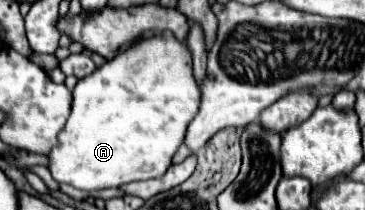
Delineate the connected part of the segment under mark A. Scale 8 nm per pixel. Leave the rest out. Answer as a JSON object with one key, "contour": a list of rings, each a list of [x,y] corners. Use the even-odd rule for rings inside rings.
{"contour":[[[170,33],[142,39],[76,83],[72,113],[64,131],[58,135],[58,147],[46,155],[48,169],[58,183],[88,193],[106,187],[120,187],[130,181],[160,177],[166,173],[172,155],[182,145],[186,127],[196,117],[198,107],[200,89],[192,75],[192,57],[188,47],[176,41]]]}

